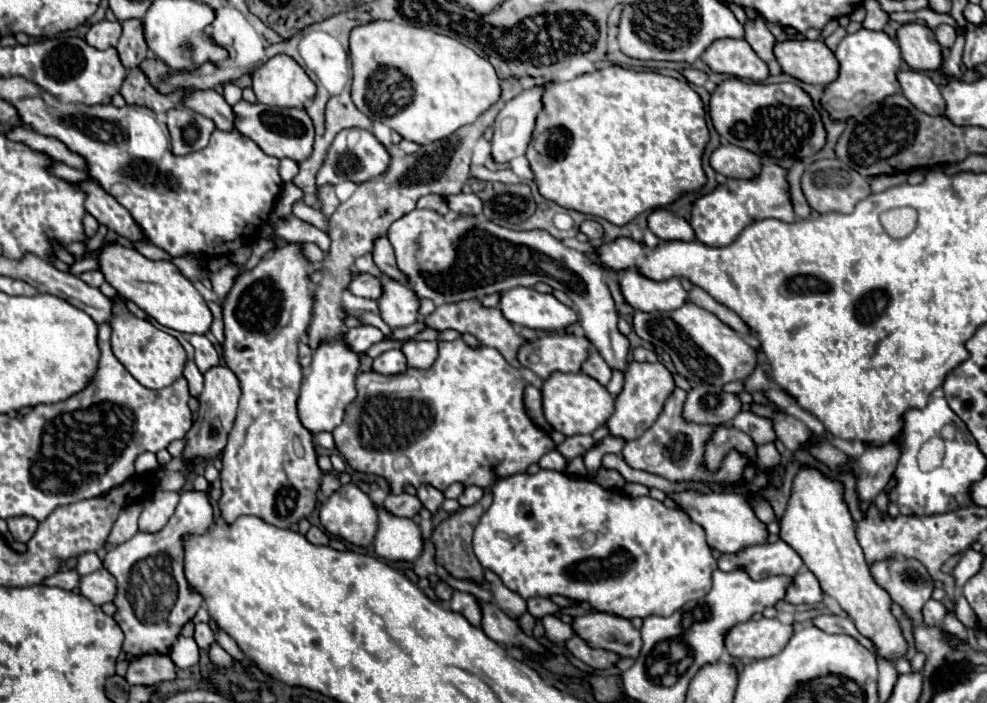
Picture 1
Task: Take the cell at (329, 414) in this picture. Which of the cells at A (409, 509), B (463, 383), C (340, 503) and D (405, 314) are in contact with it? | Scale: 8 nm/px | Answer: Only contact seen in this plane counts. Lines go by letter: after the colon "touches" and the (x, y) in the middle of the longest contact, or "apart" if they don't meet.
A: apart
B: touches (350, 403)
C: apart
D: apart

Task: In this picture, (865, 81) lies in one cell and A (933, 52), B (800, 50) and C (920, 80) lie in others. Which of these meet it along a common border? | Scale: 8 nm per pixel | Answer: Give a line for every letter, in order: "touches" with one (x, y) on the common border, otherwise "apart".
A: touches (900, 51)
B: touches (838, 69)
C: touches (897, 80)

